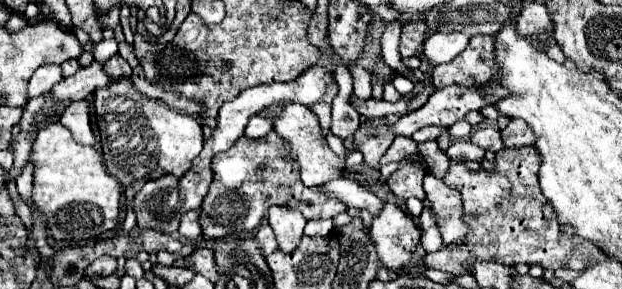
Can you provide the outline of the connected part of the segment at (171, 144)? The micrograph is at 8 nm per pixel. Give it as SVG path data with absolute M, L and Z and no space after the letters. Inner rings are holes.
M120 79L114 81L108 89L98 89L94 93L94 105L106 169L124 187L127 206L121 231L129 233L136 225L133 211L136 193L150 179L158 179L168 173L182 177L190 169L192 161L202 151L202 125L190 115L184 115L160 101L140 95L130 79Z

